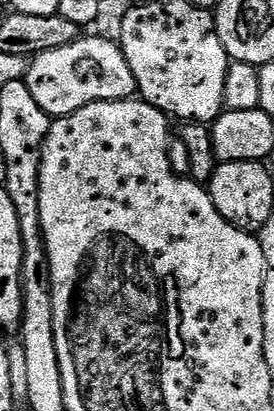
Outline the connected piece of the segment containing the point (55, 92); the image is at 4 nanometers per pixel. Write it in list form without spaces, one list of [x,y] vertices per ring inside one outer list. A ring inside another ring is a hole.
[[[85,35],[63,47],[55,47],[55,51],[43,51],[32,58],[24,82],[35,103],[43,107],[50,119],[71,115],[79,111],[79,107],[87,107],[87,103],[128,101],[137,93],[135,75],[131,75],[120,44],[105,37]]]

